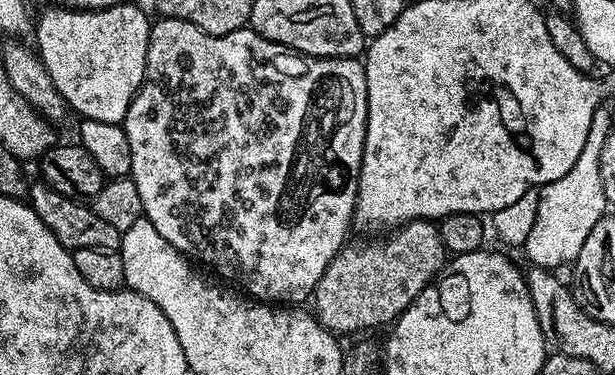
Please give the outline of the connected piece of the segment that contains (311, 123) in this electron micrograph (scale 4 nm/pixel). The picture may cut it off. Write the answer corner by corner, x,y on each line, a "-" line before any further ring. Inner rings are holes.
159,17
150,27
150,39
148,40
148,56
146,57
146,71
144,72
144,80
142,86
138,90
138,94
132,100
132,104
126,113
126,121
124,129
128,138
128,145
131,149
131,168
128,175
136,184
136,189
140,192
140,204
144,217
156,228
156,232
160,232
160,236
164,236
166,242
173,244
181,254
185,254
191,260
203,262
206,266
211,266
217,277
231,278
234,282
239,282
243,286
241,289
245,291
249,297
255,300
261,300
271,304
302,304
302,302
311,297
316,288
316,284
320,280
320,276
324,276
324,272
328,268
328,264
336,257
342,247
347,245
348,238
346,233
352,230
354,220
354,205
358,199
358,181
360,180
360,168
362,167
362,157
364,156
364,140
366,139
366,67
358,58
308,58
305,54
300,54
292,50
287,50
285,46
276,44
272,40
268,40
264,36
260,36
255,30
243,28
236,32
228,32
227,34
206,34
199,26
192,24
188,20
180,20
179,18

